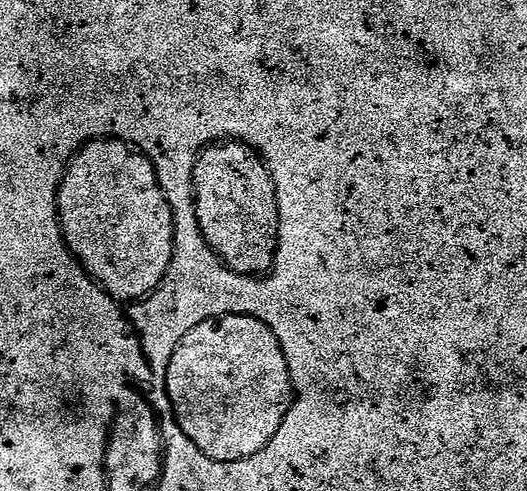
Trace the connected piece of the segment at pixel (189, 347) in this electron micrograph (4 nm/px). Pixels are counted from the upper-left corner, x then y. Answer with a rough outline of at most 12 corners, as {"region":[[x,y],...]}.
{"region":[[246,314],[183,336],[173,417],[211,460],[267,448],[295,397],[275,332]]}

